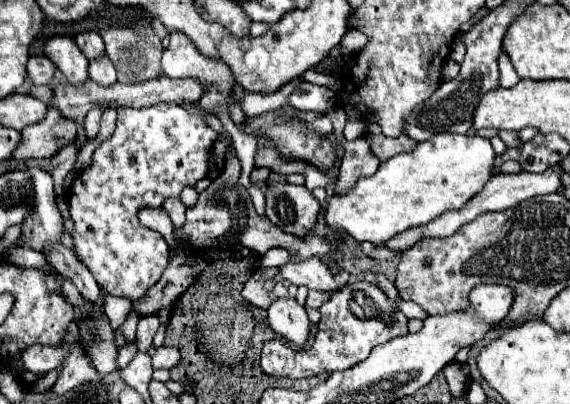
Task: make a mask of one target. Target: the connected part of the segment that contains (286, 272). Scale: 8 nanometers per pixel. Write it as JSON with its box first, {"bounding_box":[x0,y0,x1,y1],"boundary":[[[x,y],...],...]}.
{"bounding_box":[279,258,349,294],"boundary":[[[309,258],[309,260],[299,262],[299,264],[287,262],[279,270],[281,270],[281,276],[285,280],[289,280],[291,284],[307,286],[311,290],[327,292],[327,294],[337,292],[339,288],[347,286],[347,282],[349,282],[349,272],[341,270],[341,272],[333,274],[329,270],[329,266],[319,258]]]}

